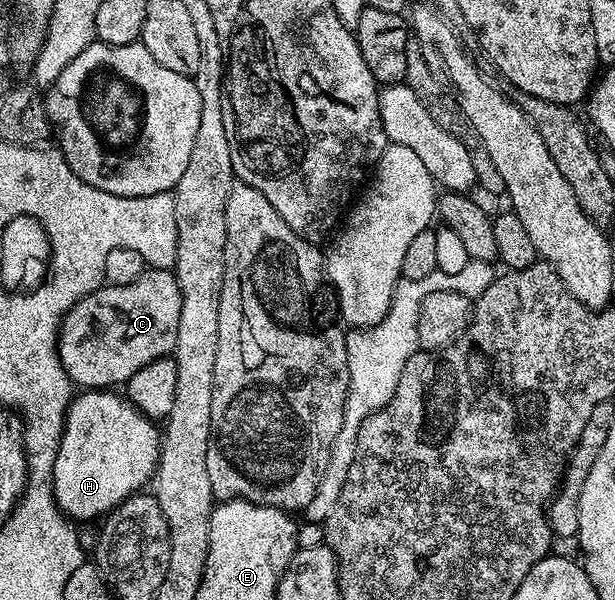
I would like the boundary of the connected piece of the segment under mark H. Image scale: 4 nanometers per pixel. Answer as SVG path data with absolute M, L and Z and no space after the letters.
M88 389L73 400L64 423L64 436L55 464L50 468L50 479L58 507L65 515L77 521L90 521L94 515L107 516L123 499L133 494L136 482L143 475L150 475L157 466L157 455L162 446L159 434L152 435L153 420L145 418L125 398L108 389Z

